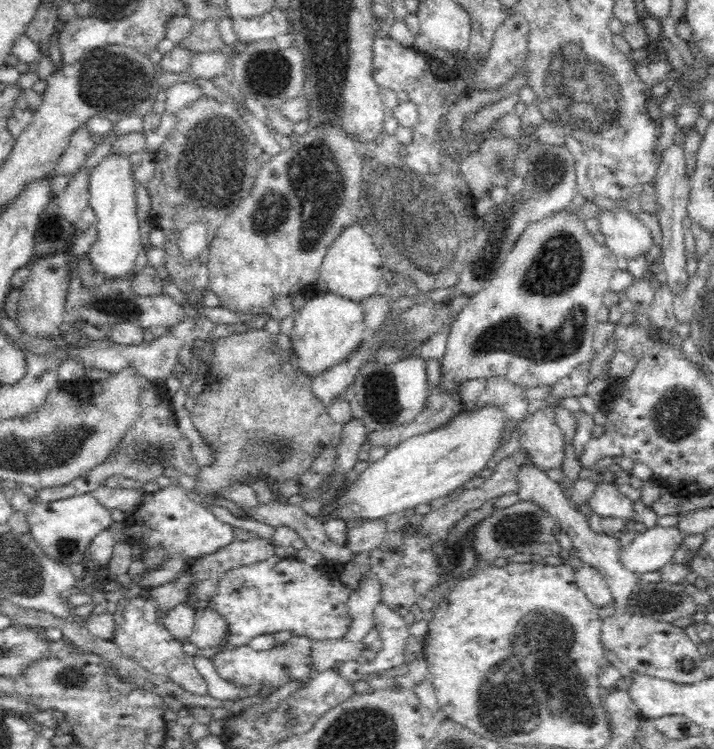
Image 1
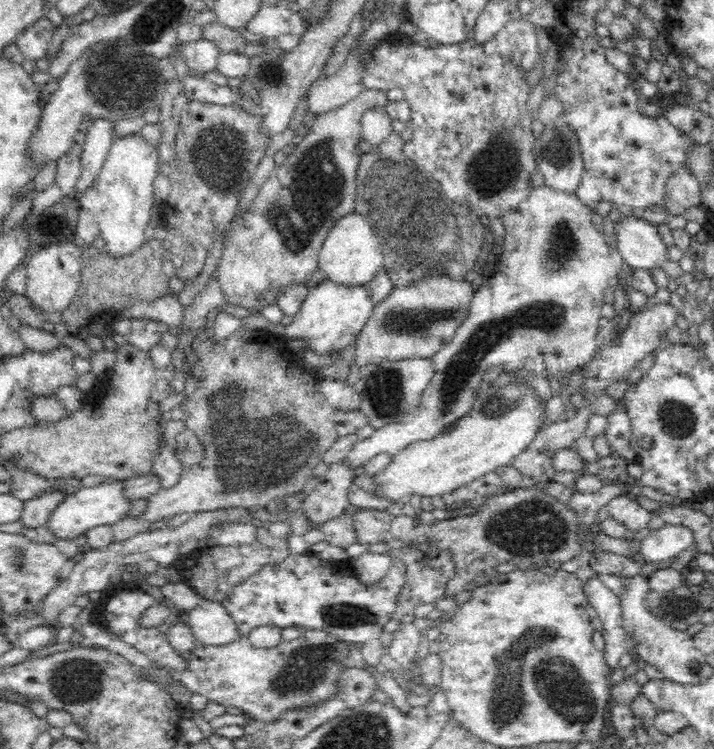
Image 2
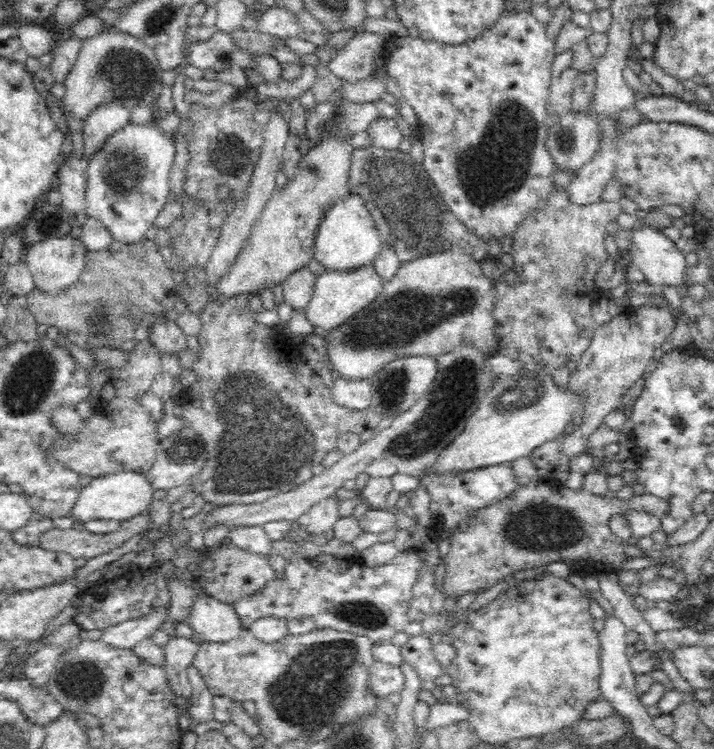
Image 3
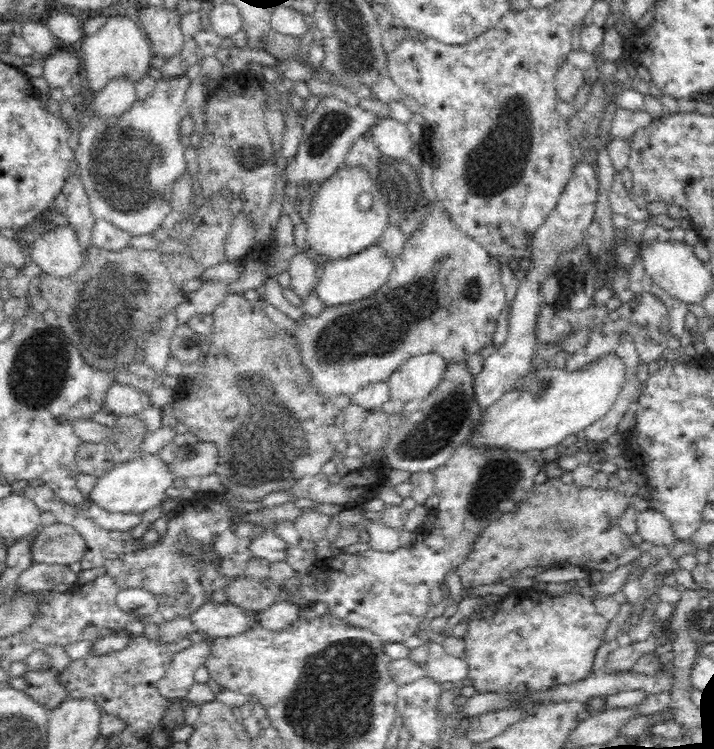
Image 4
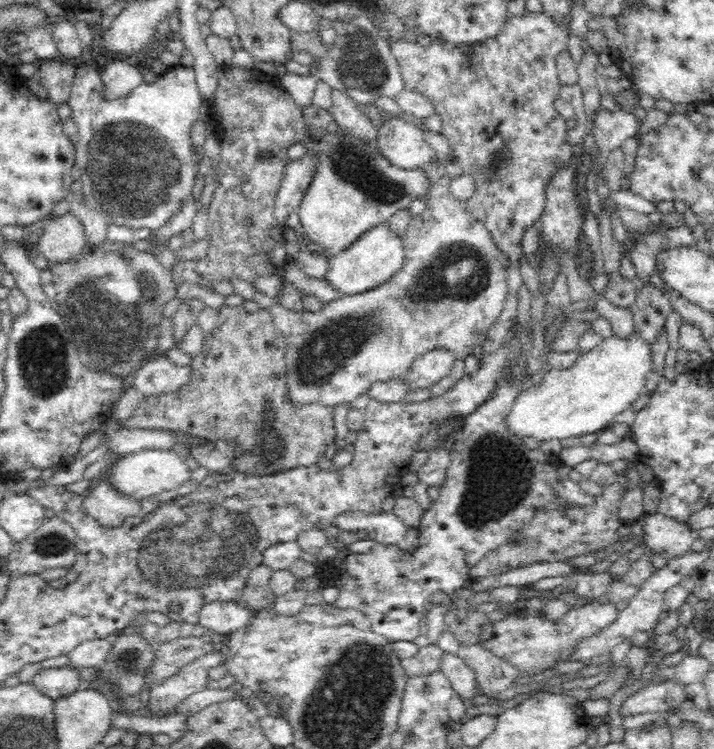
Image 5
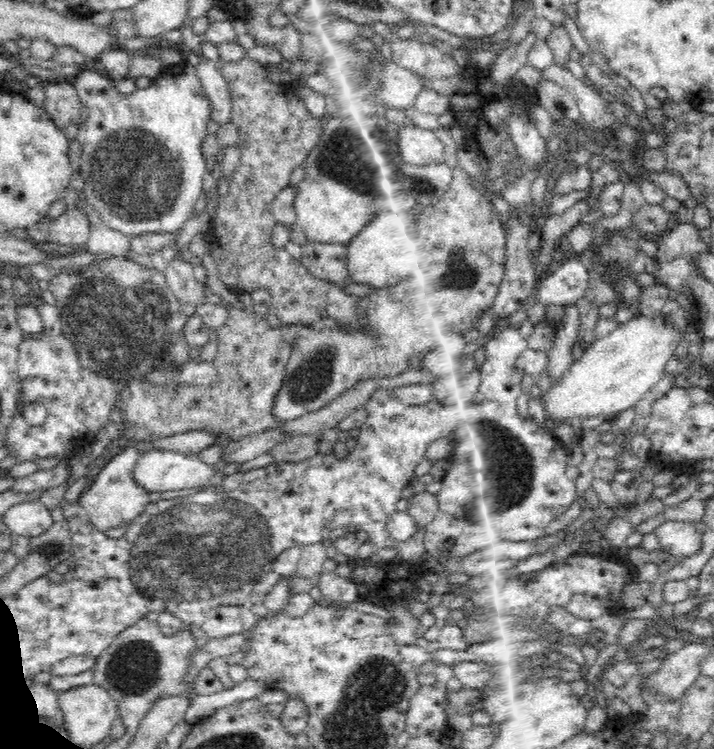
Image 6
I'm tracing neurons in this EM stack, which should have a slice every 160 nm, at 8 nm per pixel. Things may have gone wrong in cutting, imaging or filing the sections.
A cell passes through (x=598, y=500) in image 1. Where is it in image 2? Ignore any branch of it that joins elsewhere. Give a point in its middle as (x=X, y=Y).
(x=625, y=509)

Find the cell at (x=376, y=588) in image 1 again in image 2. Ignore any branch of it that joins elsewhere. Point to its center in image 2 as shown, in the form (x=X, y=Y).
(x=369, y=569)

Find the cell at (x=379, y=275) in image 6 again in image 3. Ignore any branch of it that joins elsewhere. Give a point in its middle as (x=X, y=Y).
(x=338, y=298)

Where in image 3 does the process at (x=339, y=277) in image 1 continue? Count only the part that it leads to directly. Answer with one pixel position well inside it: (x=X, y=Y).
(x=347, y=242)

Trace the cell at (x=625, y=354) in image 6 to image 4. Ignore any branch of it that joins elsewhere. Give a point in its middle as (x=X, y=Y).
(x=548, y=404)

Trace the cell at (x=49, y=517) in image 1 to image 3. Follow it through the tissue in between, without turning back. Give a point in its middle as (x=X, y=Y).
(x=120, y=496)

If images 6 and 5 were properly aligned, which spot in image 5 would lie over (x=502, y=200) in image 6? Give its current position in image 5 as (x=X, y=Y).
(x=503, y=205)

